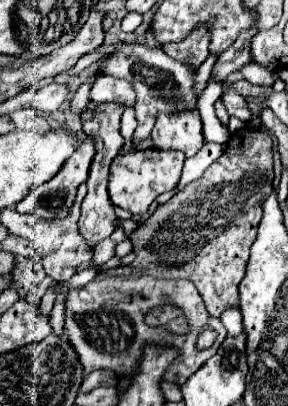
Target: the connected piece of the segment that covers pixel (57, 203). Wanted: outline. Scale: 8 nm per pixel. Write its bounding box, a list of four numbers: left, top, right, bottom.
[16,138,94,220]

